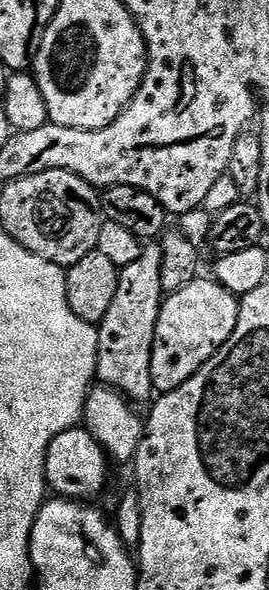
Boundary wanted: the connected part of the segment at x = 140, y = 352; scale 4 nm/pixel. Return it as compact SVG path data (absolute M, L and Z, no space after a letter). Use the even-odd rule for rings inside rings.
M145 244L139 260L120 267L119 289L107 316L97 326L97 377L102 387L117 391L130 403L148 403L155 391L151 380L152 345L165 289L163 288L163 252L160 245Z

